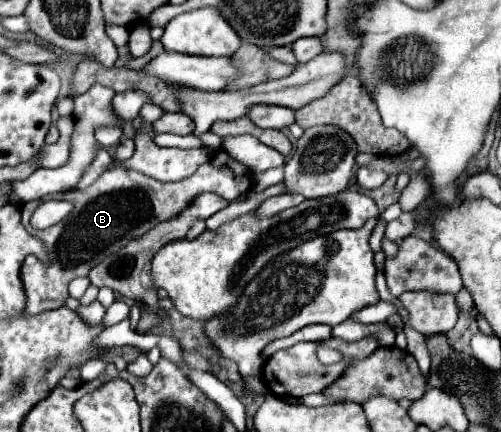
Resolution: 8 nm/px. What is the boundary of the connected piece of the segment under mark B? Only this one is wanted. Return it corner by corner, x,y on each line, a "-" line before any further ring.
224,151
214,153
214,157
208,163
200,165
192,177
182,179
178,183
162,183
144,173
118,165
116,169
108,169
106,173
102,173
100,179
96,179
96,183
92,183
92,187
84,191
72,189
66,193
56,193
52,199
72,201
74,211
62,223
46,231
36,231
28,223
38,201
24,203
20,207
22,223
32,237
44,241
50,261
48,265
44,265
36,255
28,255
22,265
22,279
28,295
26,311
32,315
42,313
46,309
62,307
68,299
68,283
72,279
86,277
92,267
102,263
108,255
120,251
120,247
124,247
128,241
142,237
158,223
180,215
180,211
184,211
184,207
188,207
196,199
196,195
212,191
224,197
226,201
236,201
250,189
252,179
250,175
240,175
238,179
232,163
232,157
228,157

